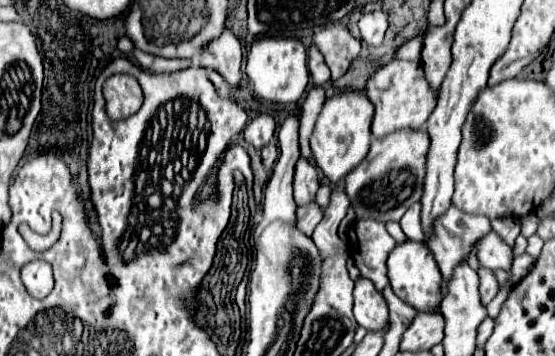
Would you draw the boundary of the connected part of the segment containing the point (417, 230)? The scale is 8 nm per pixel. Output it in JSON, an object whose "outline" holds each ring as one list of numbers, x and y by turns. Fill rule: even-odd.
{"outline":[[416,202,414,206,410,206,406,210,406,214,402,216,400,220,400,226,404,230,404,234,408,236,408,240,418,240,422,242,426,236,424,236,424,230,422,230,422,224,420,224,420,210,422,210,422,204]]}

